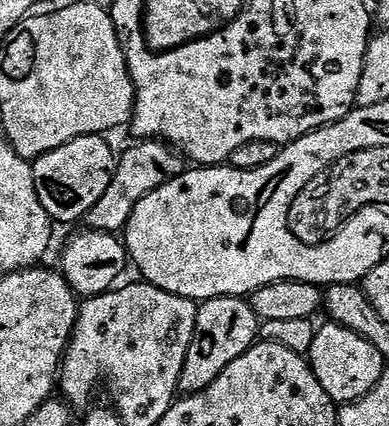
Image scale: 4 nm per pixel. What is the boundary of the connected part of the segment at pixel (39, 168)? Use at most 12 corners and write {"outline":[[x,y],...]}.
{"outline":[[77,137],[34,160],[56,224],[78,224],[105,197],[117,151]]}

